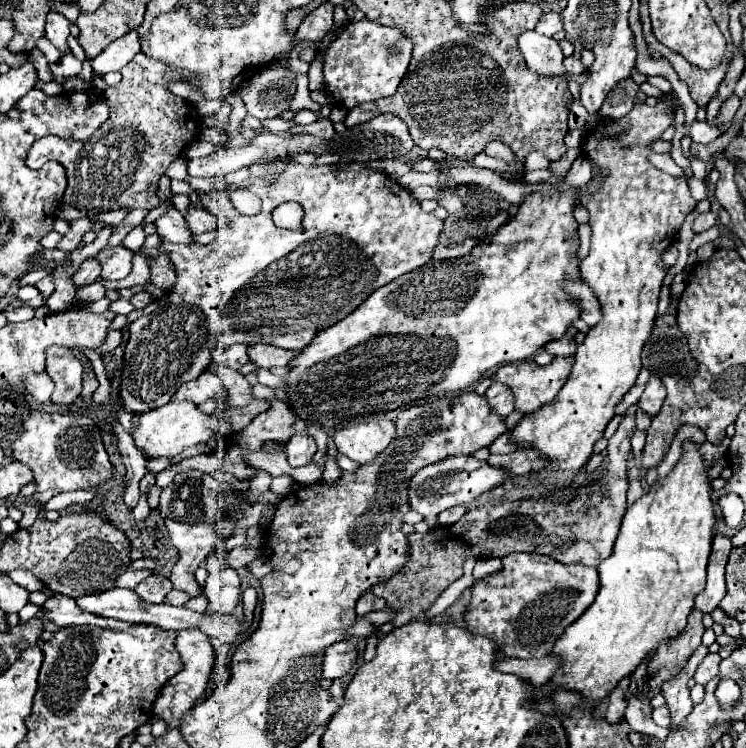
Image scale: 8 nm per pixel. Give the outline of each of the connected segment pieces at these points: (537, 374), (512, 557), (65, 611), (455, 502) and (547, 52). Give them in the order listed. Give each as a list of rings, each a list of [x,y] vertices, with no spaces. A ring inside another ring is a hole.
[[[561,356],[553,358],[553,362],[547,366],[537,366],[533,360],[525,360],[525,362],[517,362],[517,364],[503,364],[497,368],[497,372],[491,376],[491,380],[505,384],[515,398],[515,410],[521,412],[523,416],[527,416],[527,414],[535,412],[535,408],[541,408],[543,404],[547,404],[549,400],[555,398],[555,394],[567,382],[571,364],[573,364],[573,358],[561,358]]]
[[[511,552],[501,562],[503,568],[497,574],[473,584],[473,600],[465,616],[469,632],[495,640],[505,656],[541,658],[551,654],[563,630],[595,600],[599,590],[597,568],[565,566],[549,556],[525,552]]]
[[[53,594],[53,598],[43,604],[43,608],[45,608],[45,618],[61,628],[65,628],[65,626],[67,628],[71,628],[71,626],[99,626],[99,628],[111,628],[111,630],[129,630],[135,626],[133,622],[121,622],[121,620],[89,614],[89,612],[81,610],[73,598],[59,596],[59,594]]]
[[[453,456],[453,458],[445,458],[437,464],[431,464],[427,468],[421,468],[411,484],[409,484],[409,504],[415,512],[423,514],[425,522],[435,528],[441,526],[438,522],[438,515],[441,510],[459,506],[459,504],[471,504],[473,500],[477,500],[479,496],[487,494],[489,490],[493,490],[499,484],[505,484],[507,480],[515,480],[517,476],[509,476],[505,470],[491,466],[485,460],[477,460],[475,456]]]
[[[531,30],[519,36],[519,50],[533,72],[543,76],[563,76],[569,80],[563,68],[561,48],[555,40],[543,40],[541,34]]]

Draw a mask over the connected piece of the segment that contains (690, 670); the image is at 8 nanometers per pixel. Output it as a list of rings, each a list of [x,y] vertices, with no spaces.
[[[699,646],[697,652],[693,652],[693,656],[689,656],[685,668],[681,668],[681,672],[677,672],[677,676],[669,676],[669,680],[665,680],[663,684],[663,696],[667,702],[667,708],[671,710],[671,726],[681,724],[685,720],[685,716],[691,714],[693,702],[689,696],[689,678],[695,674],[699,662],[707,656],[707,646]]]

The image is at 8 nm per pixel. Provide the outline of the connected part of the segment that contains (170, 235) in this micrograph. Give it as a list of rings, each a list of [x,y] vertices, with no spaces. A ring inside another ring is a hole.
[[[171,208],[165,216],[161,216],[157,222],[157,234],[163,238],[163,240],[169,240],[169,242],[183,242],[183,244],[193,244],[195,240],[195,234],[189,230],[183,214],[175,208]]]

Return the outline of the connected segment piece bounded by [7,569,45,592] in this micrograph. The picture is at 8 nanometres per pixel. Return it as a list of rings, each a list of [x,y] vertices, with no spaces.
[[[17,569],[14,570],[14,573],[7,574],[13,582],[17,582],[19,586],[25,586],[25,588],[31,590],[31,592],[33,592],[33,590],[41,590],[41,588],[45,588],[45,585],[29,570]]]

